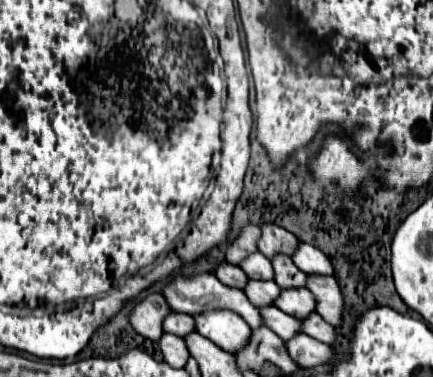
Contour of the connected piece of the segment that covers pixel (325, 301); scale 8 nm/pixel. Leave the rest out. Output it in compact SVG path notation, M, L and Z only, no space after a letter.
M309 275L307 289L317 299L317 313L333 327L341 327L345 303L343 303L343 293L339 291L337 279L327 275Z

